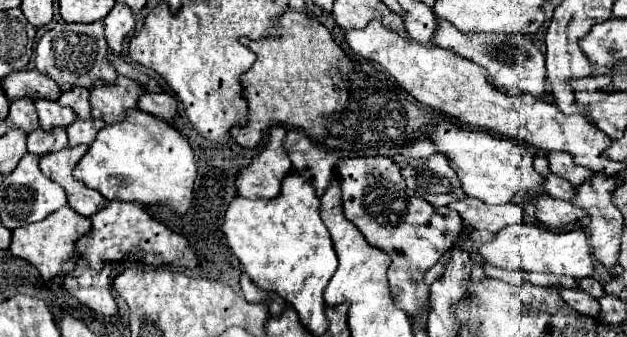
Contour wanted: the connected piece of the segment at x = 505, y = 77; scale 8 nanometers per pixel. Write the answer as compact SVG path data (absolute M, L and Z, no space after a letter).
M437 20L437 30L433 34L433 44L441 48L449 48L459 56L483 66L489 72L489 82L495 88L501 88L509 94L519 94L521 90L541 96L543 90L543 76L545 76L545 56L543 52L521 34L485 34L485 32L459 32L447 20Z

